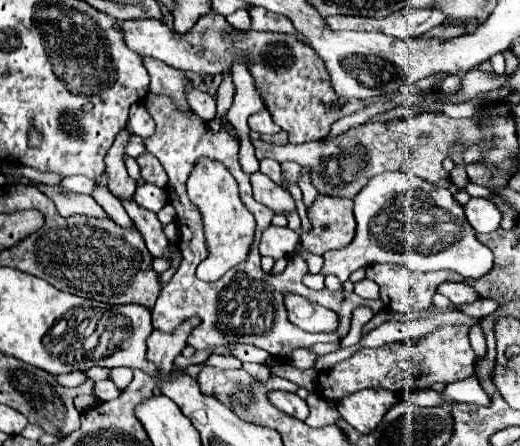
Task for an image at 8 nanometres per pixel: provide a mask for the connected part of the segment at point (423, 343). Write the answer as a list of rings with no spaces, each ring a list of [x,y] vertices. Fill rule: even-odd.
[[[448,326],[448,328],[438,328],[422,338],[418,338],[418,342],[414,346],[406,346],[406,344],[400,344],[400,342],[394,342],[394,344],[384,344],[384,346],[378,346],[378,348],[360,348],[356,350],[350,358],[338,362],[334,368],[326,370],[324,376],[326,376],[326,384],[330,384],[330,388],[324,388],[320,390],[318,386],[318,392],[326,398],[326,400],[332,400],[332,402],[340,402],[342,398],[354,394],[354,392],[360,392],[360,390],[366,390],[366,388],[384,388],[392,394],[400,398],[410,401],[413,390],[406,391],[404,395],[402,392],[409,389],[408,382],[420,382],[418,388],[430,388],[434,382],[456,382],[456,380],[462,380],[462,378],[468,378],[470,374],[474,373],[474,352],[469,341],[469,327],[466,326]]]

